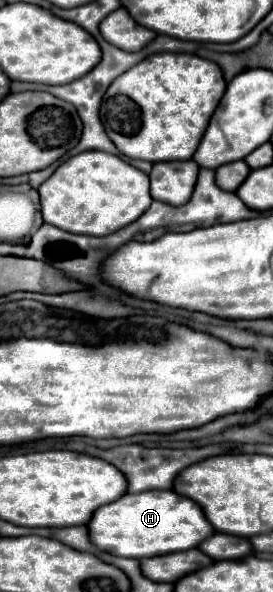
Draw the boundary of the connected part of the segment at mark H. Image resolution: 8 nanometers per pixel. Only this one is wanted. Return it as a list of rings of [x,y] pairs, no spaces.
[[[149,490],[141,494],[125,494],[119,500],[99,506],[89,524],[89,540],[103,552],[125,558],[147,558],[169,552],[197,548],[205,538],[215,534],[203,516],[203,510],[189,498],[173,490]]]

